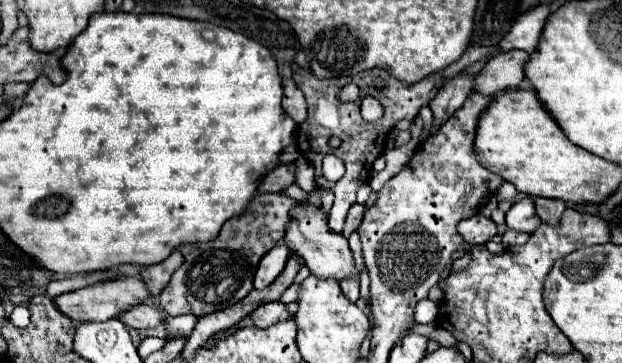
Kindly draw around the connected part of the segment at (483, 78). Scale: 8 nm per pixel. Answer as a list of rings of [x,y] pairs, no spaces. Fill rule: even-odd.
[[[509,50],[489,58],[489,62],[477,74],[475,88],[479,88],[479,92],[485,96],[517,88],[525,78],[527,58],[529,54],[525,50]]]

